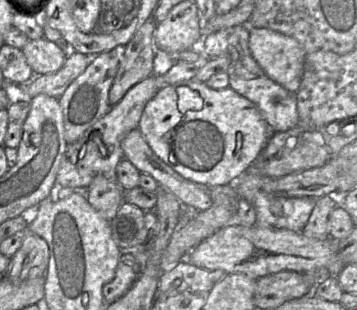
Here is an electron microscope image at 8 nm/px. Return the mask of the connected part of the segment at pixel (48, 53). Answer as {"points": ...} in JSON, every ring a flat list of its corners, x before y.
{"points":[[44,37,29,40,21,50,35,76,51,74,60,70,65,63,68,51,70,51]]}

